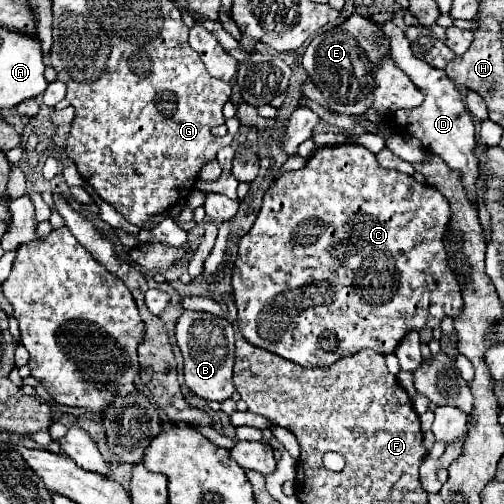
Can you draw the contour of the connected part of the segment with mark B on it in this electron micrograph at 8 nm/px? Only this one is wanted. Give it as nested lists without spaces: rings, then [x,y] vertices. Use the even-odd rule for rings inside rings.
[[[183,311],[175,327],[177,343],[185,359],[185,385],[205,401],[225,401],[235,393],[231,381],[235,359],[235,329],[229,321],[199,311]]]

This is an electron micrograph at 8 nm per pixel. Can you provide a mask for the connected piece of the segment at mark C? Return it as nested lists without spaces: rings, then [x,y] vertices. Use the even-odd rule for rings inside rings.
[[[335,145],[317,149],[303,169],[285,171],[273,181],[263,197],[263,207],[257,215],[257,221],[253,223],[251,231],[239,241],[239,251],[233,265],[233,299],[237,307],[239,333],[251,345],[271,351],[303,367],[327,367],[365,347],[371,347],[383,355],[393,353],[399,341],[411,329],[421,329],[425,325],[435,327],[445,315],[457,315],[461,311],[461,289],[447,265],[447,253],[441,241],[449,217],[451,209],[443,193],[427,183],[417,183],[411,175],[377,167],[375,155],[363,145]]]

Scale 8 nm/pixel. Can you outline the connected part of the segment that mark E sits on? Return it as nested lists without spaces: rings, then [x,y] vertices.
[[[351,15],[335,29],[317,35],[303,53],[303,67],[331,109],[343,115],[363,115],[367,109],[389,115],[397,109],[413,109],[423,101],[423,93],[395,67],[381,25],[371,23],[363,15]]]

